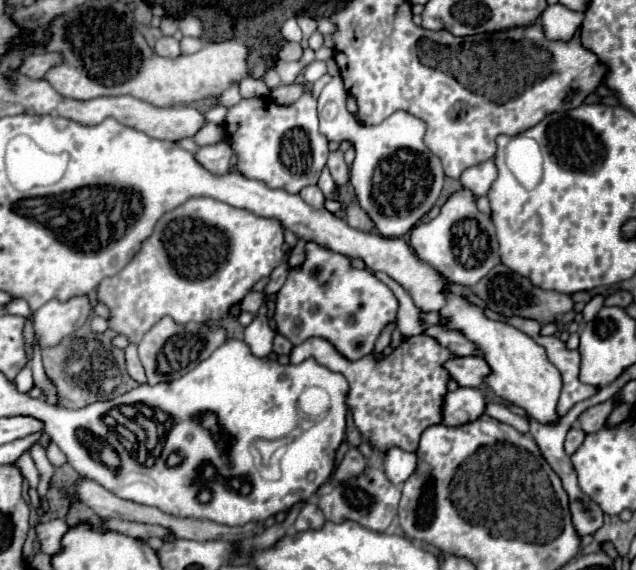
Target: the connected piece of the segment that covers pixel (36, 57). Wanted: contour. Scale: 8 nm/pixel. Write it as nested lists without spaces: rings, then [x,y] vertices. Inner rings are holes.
[[[30,54],[22,60],[18,72],[30,76],[32,80],[40,80],[50,66],[60,62],[60,54]]]

